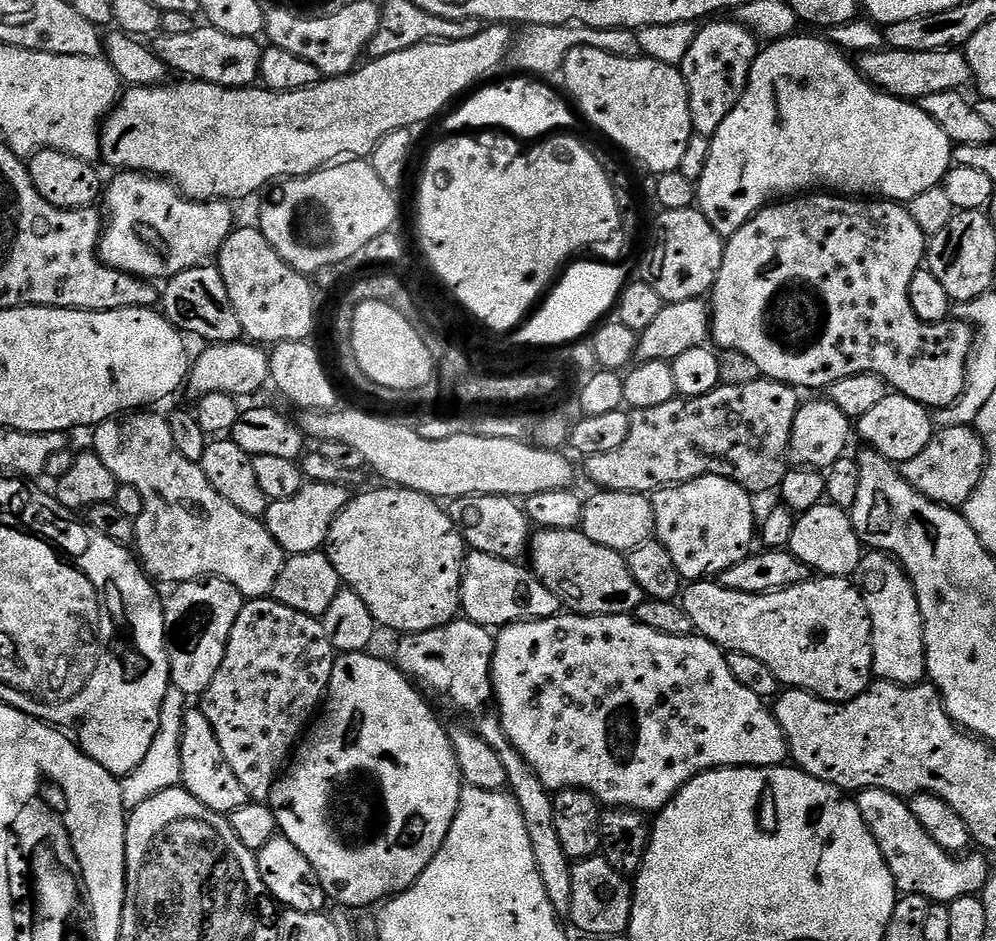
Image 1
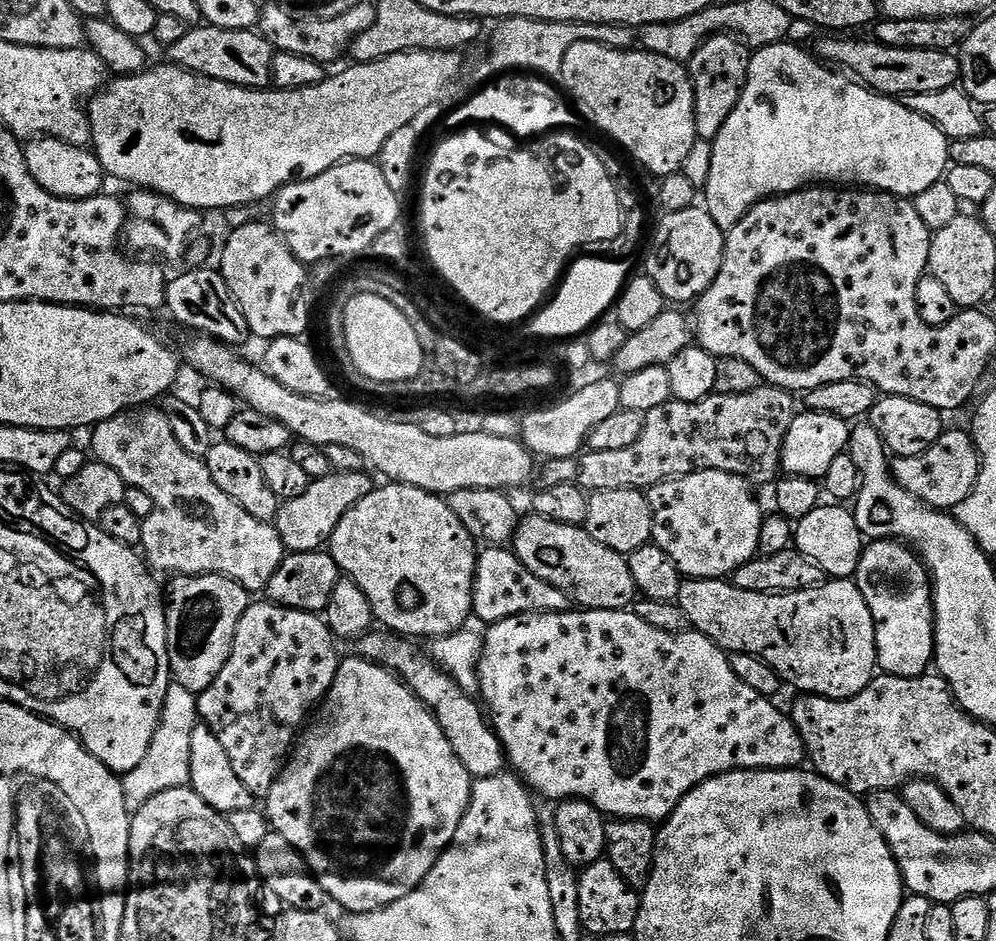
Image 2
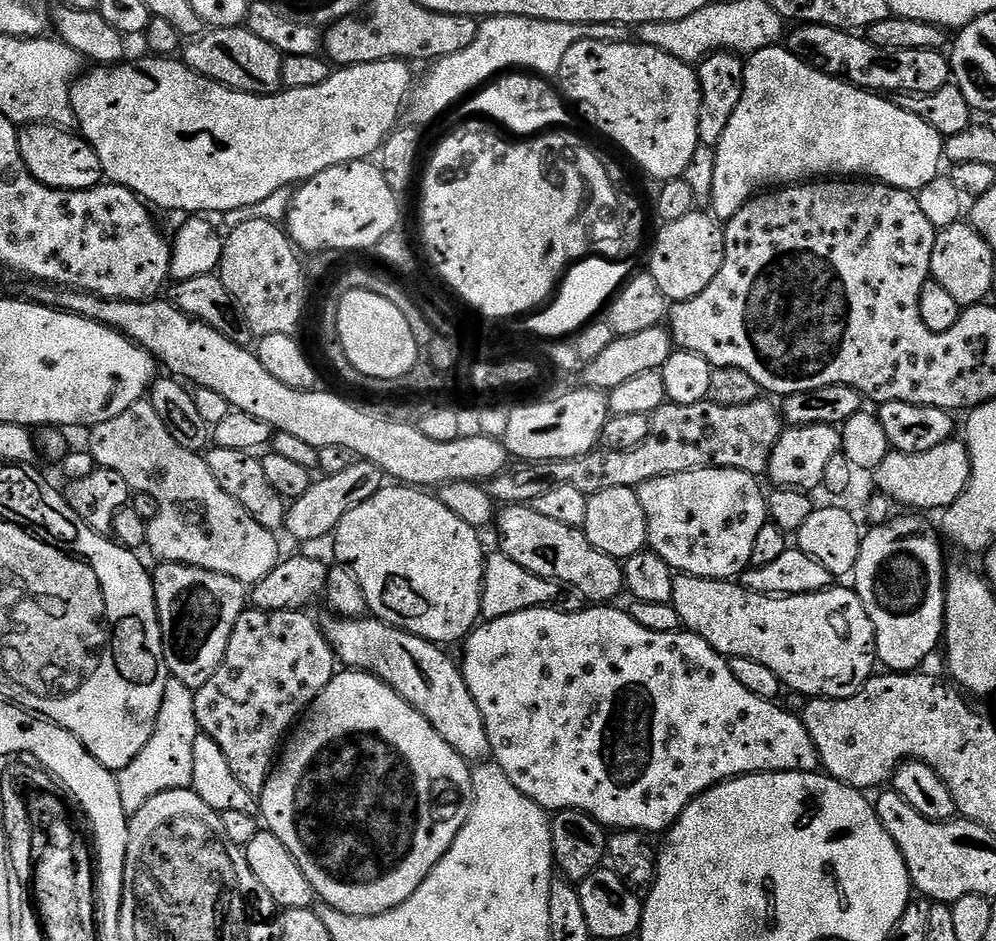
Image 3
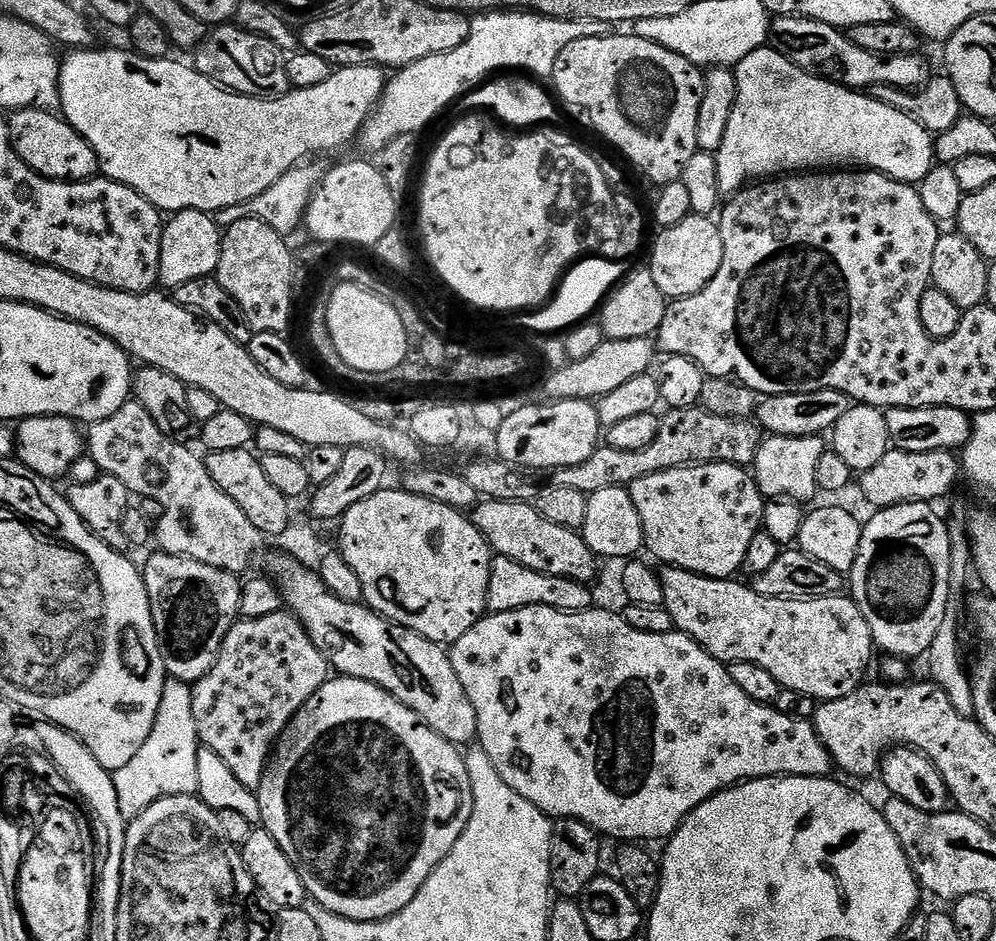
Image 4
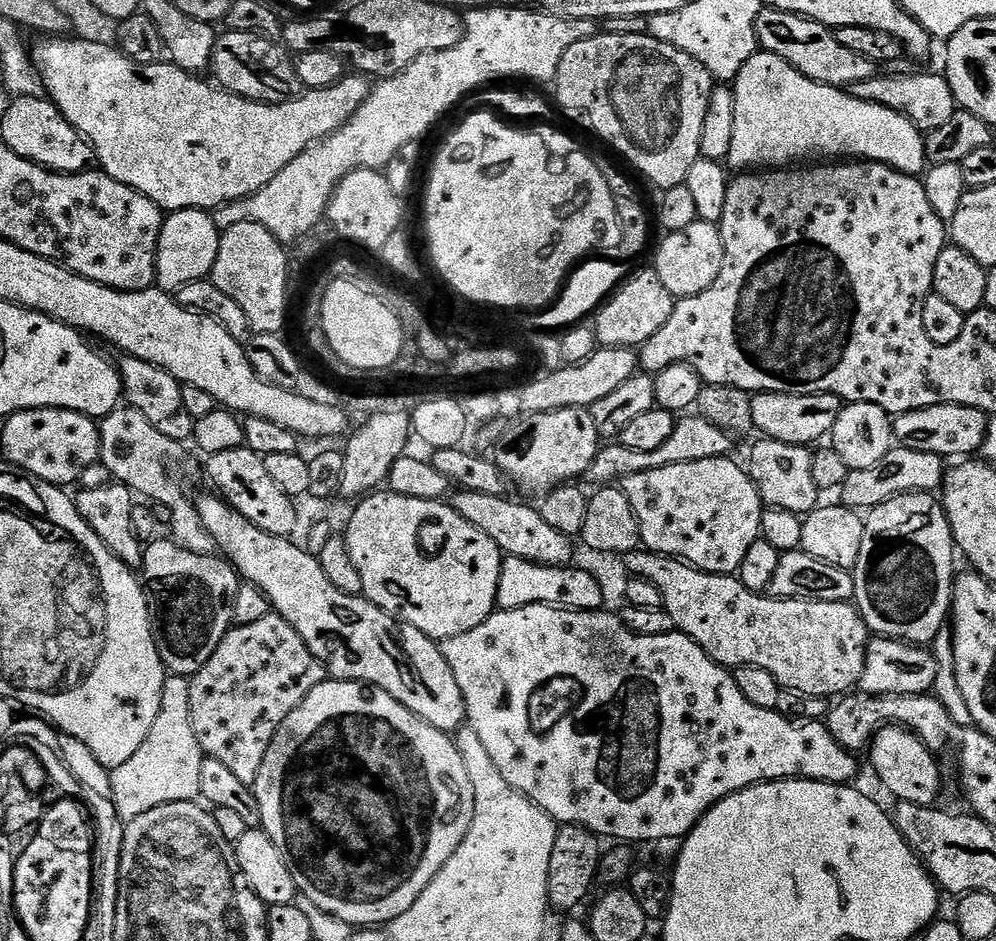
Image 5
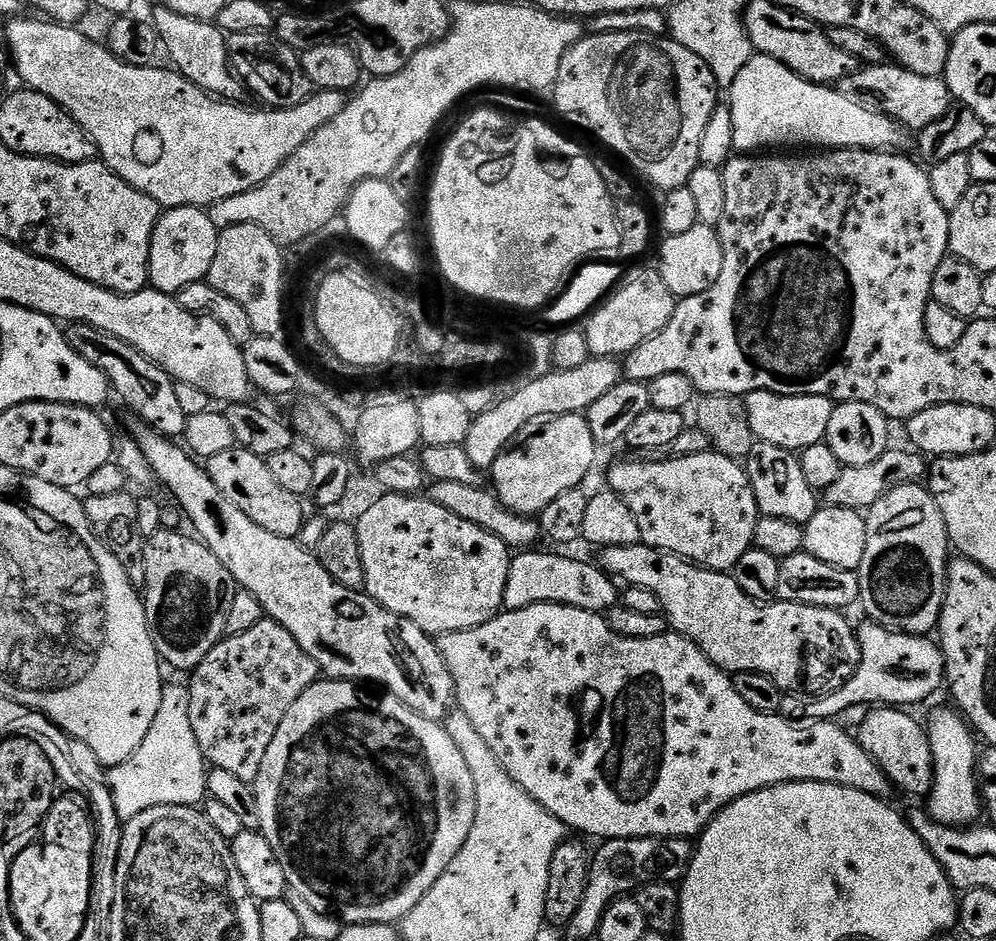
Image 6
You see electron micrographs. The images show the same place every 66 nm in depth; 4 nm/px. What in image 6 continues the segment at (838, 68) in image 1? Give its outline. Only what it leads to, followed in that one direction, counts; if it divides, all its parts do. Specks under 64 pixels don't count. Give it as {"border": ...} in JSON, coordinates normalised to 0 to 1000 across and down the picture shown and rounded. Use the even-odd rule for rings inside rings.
{"border":[[[756,57],[733,92],[737,158],[743,164],[764,159],[838,159],[874,157],[877,162],[907,158],[913,141],[900,128],[845,104],[838,92],[815,89],[772,60]]]}

